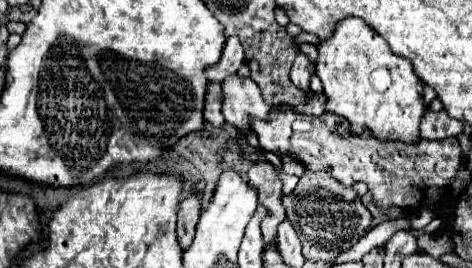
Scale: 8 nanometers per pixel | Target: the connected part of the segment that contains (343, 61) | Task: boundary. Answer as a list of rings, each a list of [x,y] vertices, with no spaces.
[[[344,18],[336,24],[330,38],[320,40],[318,44],[318,60],[316,74],[322,80],[322,92],[328,98],[328,112],[344,116],[350,122],[350,132],[360,134],[364,128],[370,128],[378,140],[402,140],[402,142],[418,142],[418,124],[422,114],[426,112],[426,104],[422,98],[424,84],[414,74],[412,64],[406,58],[396,56],[390,46],[382,40],[382,36],[368,28],[360,18]]]

